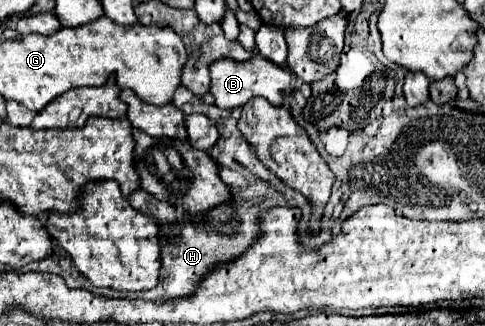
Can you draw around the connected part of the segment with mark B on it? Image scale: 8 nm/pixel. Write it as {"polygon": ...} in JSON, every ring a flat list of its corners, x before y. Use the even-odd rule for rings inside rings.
{"polygon":[[257,52,247,62,233,62,231,58,221,58,221,60,213,62,213,66,209,66,209,70,211,70,211,94,215,98,215,106,225,108,225,110,241,108,255,96,263,96,273,106,279,106,285,100,285,94,289,96,293,92,291,72,265,60]]}

